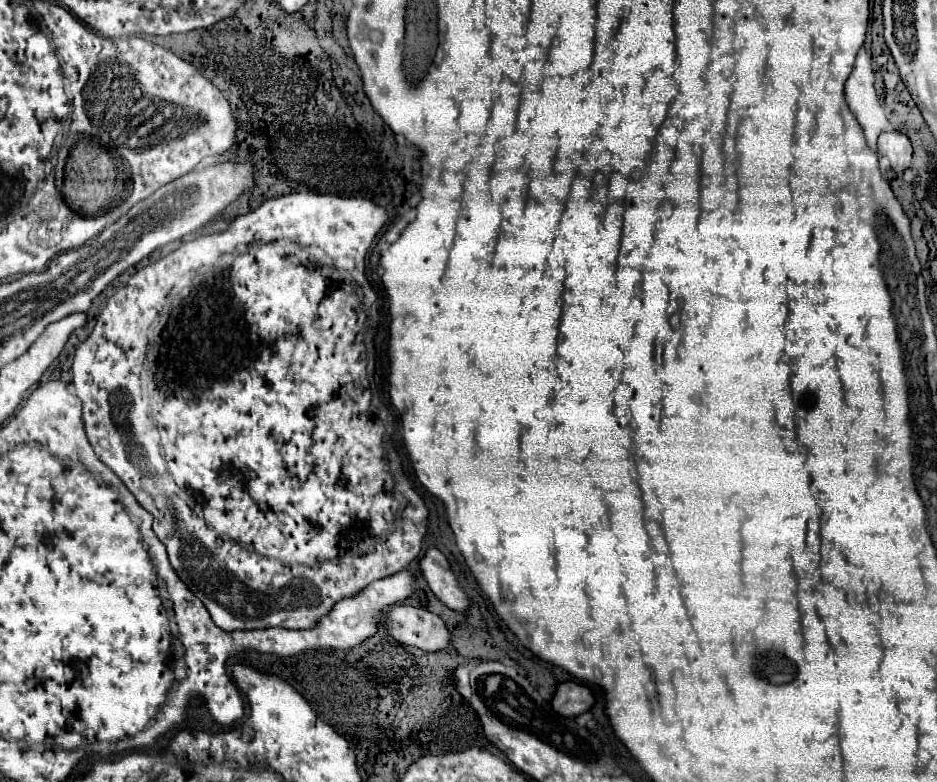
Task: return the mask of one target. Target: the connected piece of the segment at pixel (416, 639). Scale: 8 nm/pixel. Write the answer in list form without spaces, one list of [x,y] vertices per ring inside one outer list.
[[[396,604],[384,626],[386,634],[404,646],[414,646],[424,652],[436,652],[448,646],[448,628],[440,616],[426,608]]]

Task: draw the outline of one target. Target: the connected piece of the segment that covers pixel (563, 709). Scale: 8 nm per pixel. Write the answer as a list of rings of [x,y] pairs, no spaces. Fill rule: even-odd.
[[[574,680],[560,682],[550,700],[550,706],[556,710],[556,714],[562,716],[578,716],[586,712],[592,704],[594,704],[592,692]]]

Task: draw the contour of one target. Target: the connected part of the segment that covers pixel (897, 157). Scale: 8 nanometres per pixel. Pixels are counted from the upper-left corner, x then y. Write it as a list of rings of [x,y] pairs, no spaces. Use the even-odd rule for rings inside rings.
[[[884,132],[878,138],[878,154],[890,160],[894,172],[902,172],[908,168],[912,160],[912,146],[904,132]]]

